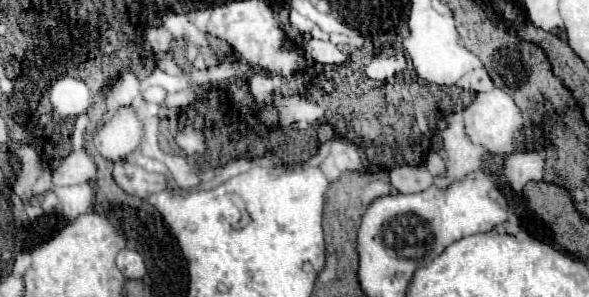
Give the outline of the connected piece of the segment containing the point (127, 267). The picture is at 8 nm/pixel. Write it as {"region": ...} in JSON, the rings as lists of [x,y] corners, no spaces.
{"region":[[[128,248],[120,250],[120,252],[118,252],[118,258],[116,258],[116,266],[118,266],[118,270],[120,270],[126,278],[138,280],[138,278],[142,278],[142,276],[146,274],[144,260],[142,260],[142,256],[140,256],[136,250],[128,250]]]}

